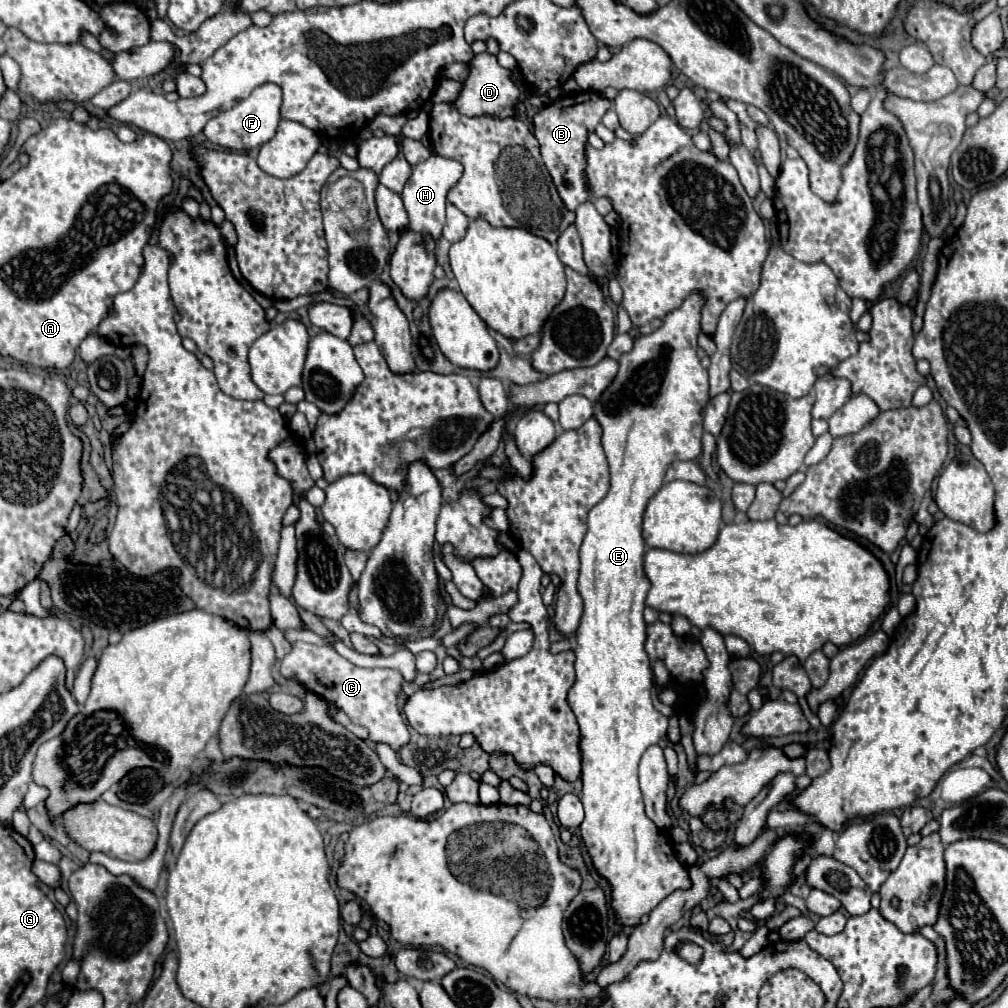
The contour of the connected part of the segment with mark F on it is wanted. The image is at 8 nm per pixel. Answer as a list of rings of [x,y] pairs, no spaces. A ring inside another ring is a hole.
[[[274,83],[260,85],[238,105],[212,117],[204,127],[204,135],[210,143],[220,145],[224,149],[234,149],[234,151],[256,149],[256,147],[268,143],[268,139],[272,139],[272,135],[276,133],[276,127],[280,121],[280,103],[282,103],[282,91],[278,85],[274,85]]]

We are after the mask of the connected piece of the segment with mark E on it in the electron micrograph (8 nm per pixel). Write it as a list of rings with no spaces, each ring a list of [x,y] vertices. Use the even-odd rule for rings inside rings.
[[[692,291],[678,309],[670,311],[662,319],[662,327],[658,327],[650,335],[638,337],[634,341],[634,349],[630,353],[624,353],[620,357],[620,361],[618,361],[620,363],[620,371],[618,371],[616,379],[600,395],[600,399],[594,403],[594,417],[598,419],[598,423],[604,429],[602,447],[606,451],[608,465],[610,465],[610,489],[608,489],[608,495],[590,509],[590,513],[588,513],[588,531],[586,531],[586,537],[584,537],[582,547],[580,547],[578,593],[582,597],[582,601],[584,601],[584,615],[582,615],[580,627],[576,631],[576,647],[574,647],[574,655],[576,655],[576,681],[570,687],[570,691],[568,691],[568,705],[574,711],[574,715],[578,719],[578,725],[580,725],[580,743],[578,743],[578,747],[580,747],[580,755],[582,755],[582,803],[584,803],[584,811],[586,811],[586,817],[584,817],[584,821],[580,825],[580,835],[582,835],[582,841],[586,845],[588,857],[590,857],[596,873],[600,877],[604,877],[610,883],[610,887],[612,887],[612,911],[616,915],[616,923],[622,925],[622,927],[636,927],[640,923],[640,919],[644,915],[648,915],[672,891],[678,891],[680,887],[692,887],[692,879],[688,879],[688,869],[676,859],[676,851],[674,851],[674,845],[672,845],[670,837],[666,833],[662,833],[646,817],[644,801],[642,801],[642,791],[638,787],[638,763],[640,763],[642,753],[652,743],[658,743],[666,735],[666,729],[668,729],[668,719],[662,713],[658,713],[654,709],[654,705],[652,705],[652,687],[654,687],[654,681],[652,679],[654,679],[654,675],[652,675],[652,669],[650,669],[650,659],[648,659],[648,655],[644,651],[646,621],[642,617],[642,611],[644,611],[644,599],[646,599],[646,593],[648,593],[648,577],[644,575],[644,551],[646,551],[646,545],[644,545],[644,539],[642,539],[642,517],[644,517],[644,509],[646,509],[648,501],[662,487],[662,479],[664,479],[664,473],[666,473],[668,465],[674,463],[674,461],[692,461],[702,451],[702,445],[700,445],[700,437],[702,437],[702,415],[700,415],[700,409],[708,403],[708,371],[700,365],[700,359],[696,355],[696,349],[698,349],[698,333],[700,333],[700,311],[702,311],[702,307],[704,307],[704,297],[700,295],[700,291]]]

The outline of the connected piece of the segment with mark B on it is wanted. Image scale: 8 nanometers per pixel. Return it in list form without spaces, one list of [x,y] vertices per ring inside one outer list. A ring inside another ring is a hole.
[[[582,91],[576,95],[566,95],[562,99],[556,99],[542,107],[534,119],[534,135],[540,143],[540,153],[546,169],[552,175],[552,181],[566,203],[568,209],[576,209],[580,203],[586,203],[592,199],[592,189],[586,175],[586,143],[588,135],[594,133],[598,123],[602,121],[604,113],[610,109],[612,101],[608,101],[598,91]]]

